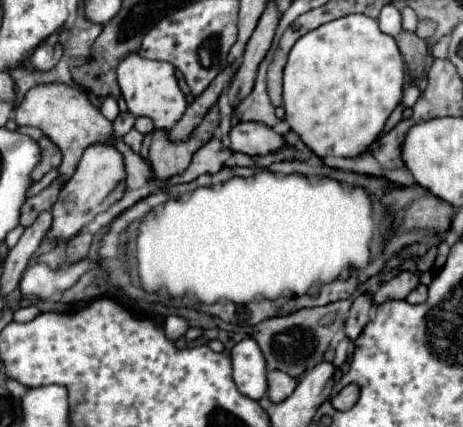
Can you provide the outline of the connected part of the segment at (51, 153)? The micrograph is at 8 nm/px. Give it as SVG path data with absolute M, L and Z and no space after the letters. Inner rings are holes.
M43 136L43 138L39 140L39 144L41 144L41 148L43 148L43 160L41 160L41 164L35 168L35 172L33 172L33 180L35 180L35 182L41 180L41 176L47 174L51 168L55 168L55 166L61 164L61 152L59 152L59 148L57 148L53 142L49 142L47 136Z

